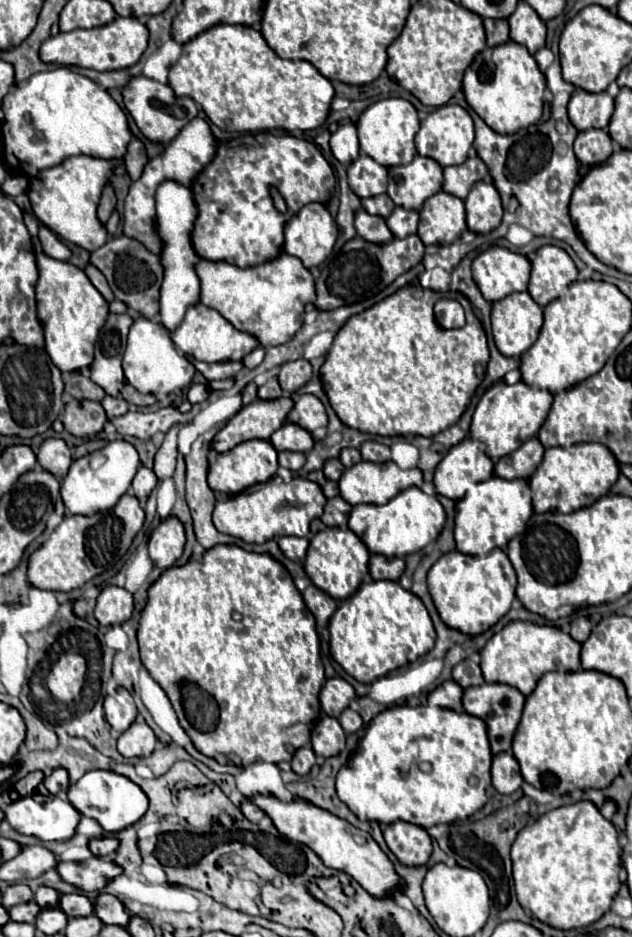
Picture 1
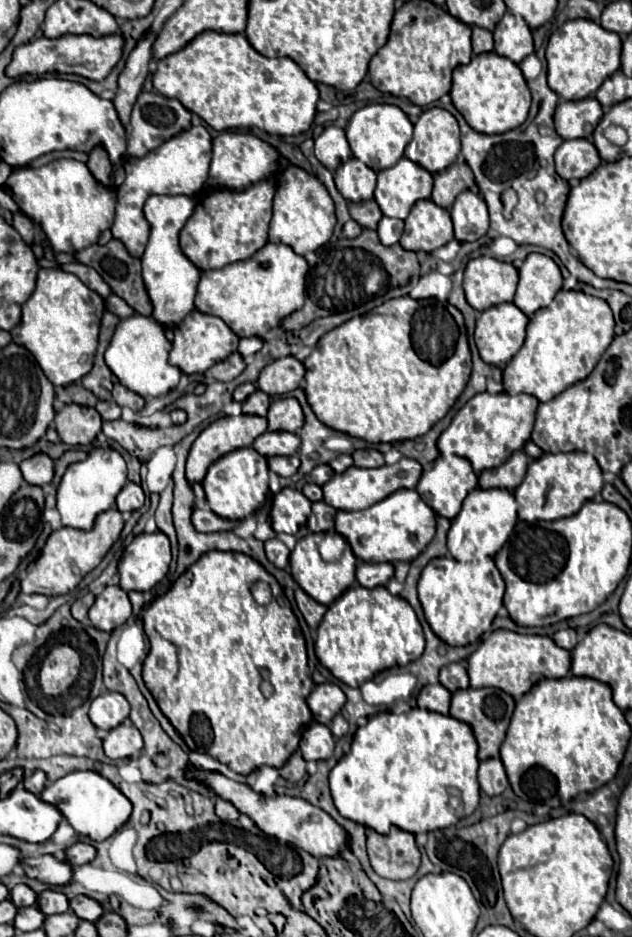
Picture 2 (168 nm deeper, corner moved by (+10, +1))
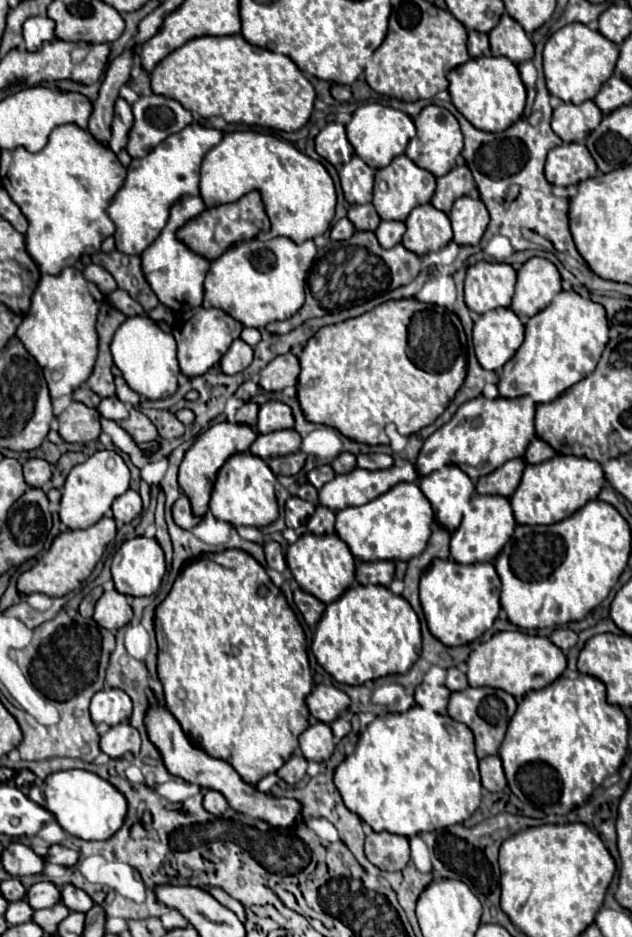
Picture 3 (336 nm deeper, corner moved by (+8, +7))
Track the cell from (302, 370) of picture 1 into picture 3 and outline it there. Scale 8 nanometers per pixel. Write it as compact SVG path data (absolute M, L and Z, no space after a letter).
M293 353L277 355L265 369L259 373L259 387L263 391L283 391L297 383L299 361Z

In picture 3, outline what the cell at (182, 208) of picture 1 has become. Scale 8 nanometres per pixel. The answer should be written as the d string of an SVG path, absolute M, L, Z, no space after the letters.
M183 197L177 205L171 207L169 223L165 225L161 235L141 253L141 265L143 265L143 273L145 273L147 283L151 285L151 289L159 297L159 301L163 305L171 307L175 313L199 307L203 301L203 279L209 271L209 259L205 259L203 255L197 255L195 251L185 247L185 243L181 243L177 239L177 231L189 219L195 219L205 209L207 207L199 197Z

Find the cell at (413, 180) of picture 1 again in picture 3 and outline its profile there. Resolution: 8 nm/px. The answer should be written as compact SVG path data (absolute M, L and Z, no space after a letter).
M399 155L397 159L391 161L391 165L377 169L373 205L383 221L405 221L415 207L431 201L433 191L435 191L435 177L429 171L417 167L409 157Z

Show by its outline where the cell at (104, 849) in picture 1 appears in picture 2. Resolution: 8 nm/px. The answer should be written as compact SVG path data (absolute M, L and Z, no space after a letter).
M75 843L71 847L65 849L67 851L67 861L71 865L83 865L83 863L91 863L95 859L97 849L89 843Z

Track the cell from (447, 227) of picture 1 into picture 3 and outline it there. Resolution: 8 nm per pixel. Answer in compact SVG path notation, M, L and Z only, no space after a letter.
M431 203L415 207L409 213L405 225L407 231L403 237L403 247L417 253L419 257L443 249L453 237L449 217Z

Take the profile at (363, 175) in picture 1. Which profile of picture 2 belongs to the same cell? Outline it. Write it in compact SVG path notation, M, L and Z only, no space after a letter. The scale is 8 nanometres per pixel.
M351 157L339 169L335 169L333 177L339 193L347 201L365 201L373 197L377 175L373 169L369 169L365 163L361 163L355 157Z

